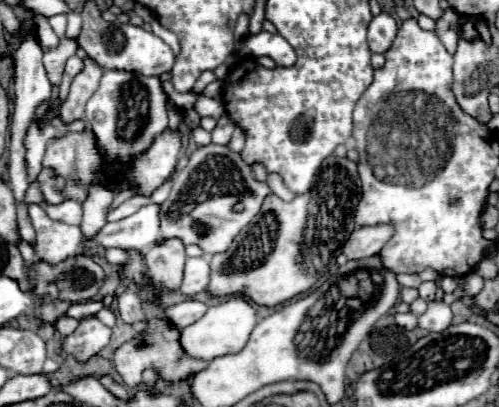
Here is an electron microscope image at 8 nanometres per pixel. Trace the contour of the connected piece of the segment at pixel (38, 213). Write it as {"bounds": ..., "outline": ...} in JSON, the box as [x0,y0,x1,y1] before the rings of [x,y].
{"bounds":[29,205,81,265],"outline":[[[29,205],[29,219],[37,233],[35,237],[35,253],[37,259],[47,261],[49,265],[57,265],[59,261],[75,255],[81,241],[81,229],[73,225],[65,225],[47,217],[41,205]]]}

